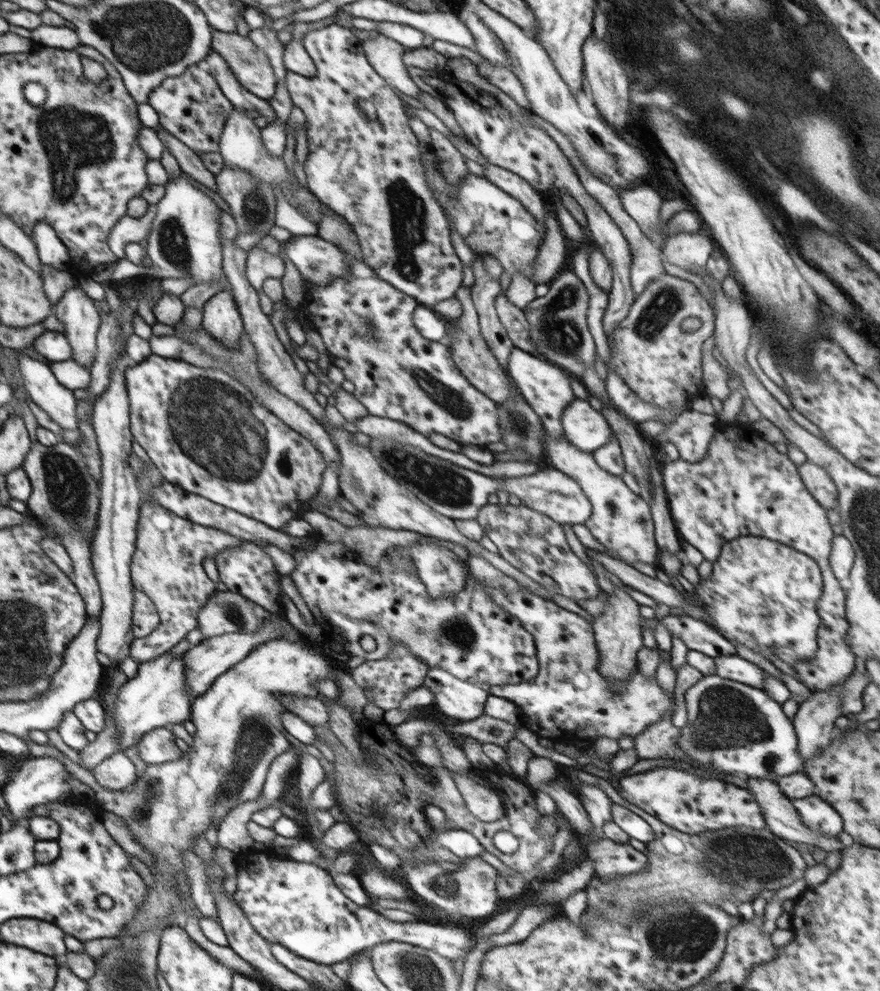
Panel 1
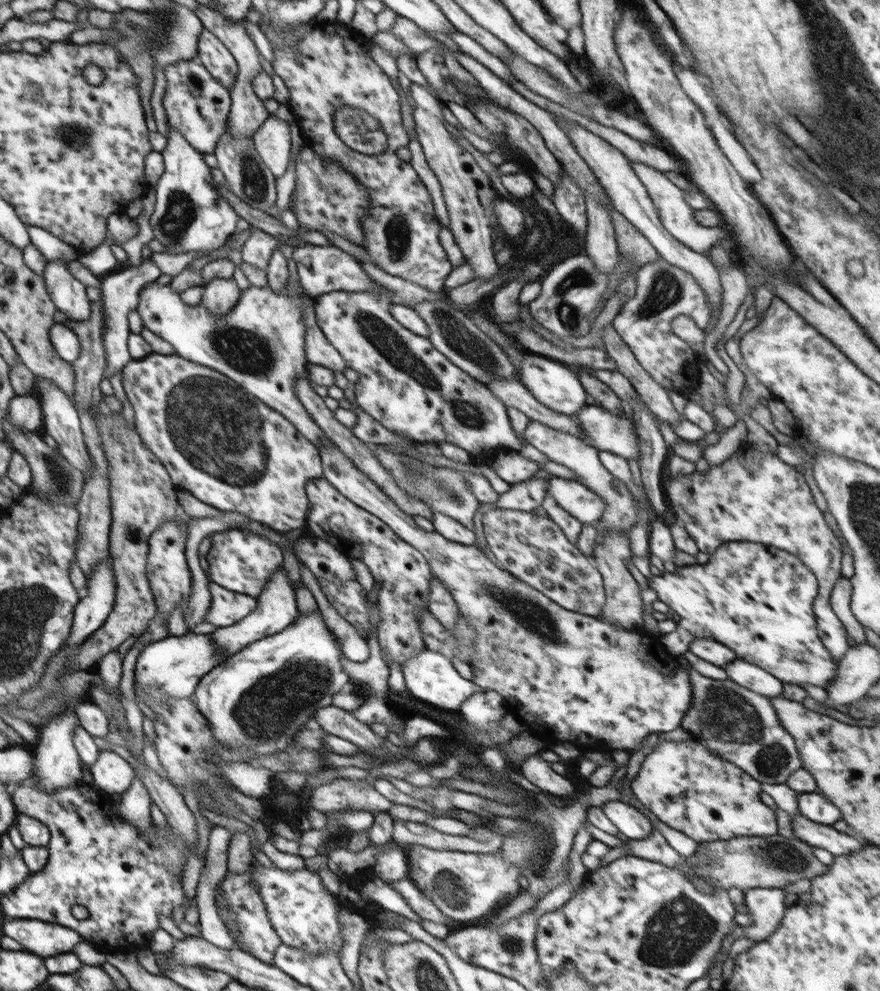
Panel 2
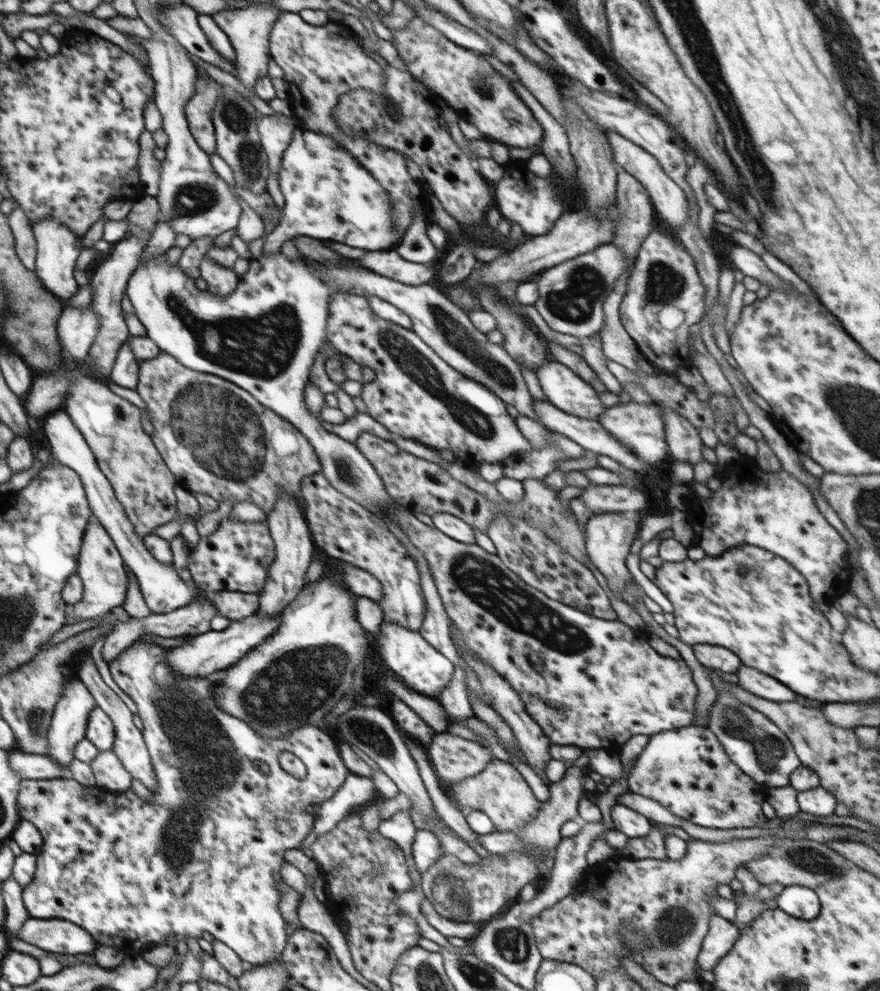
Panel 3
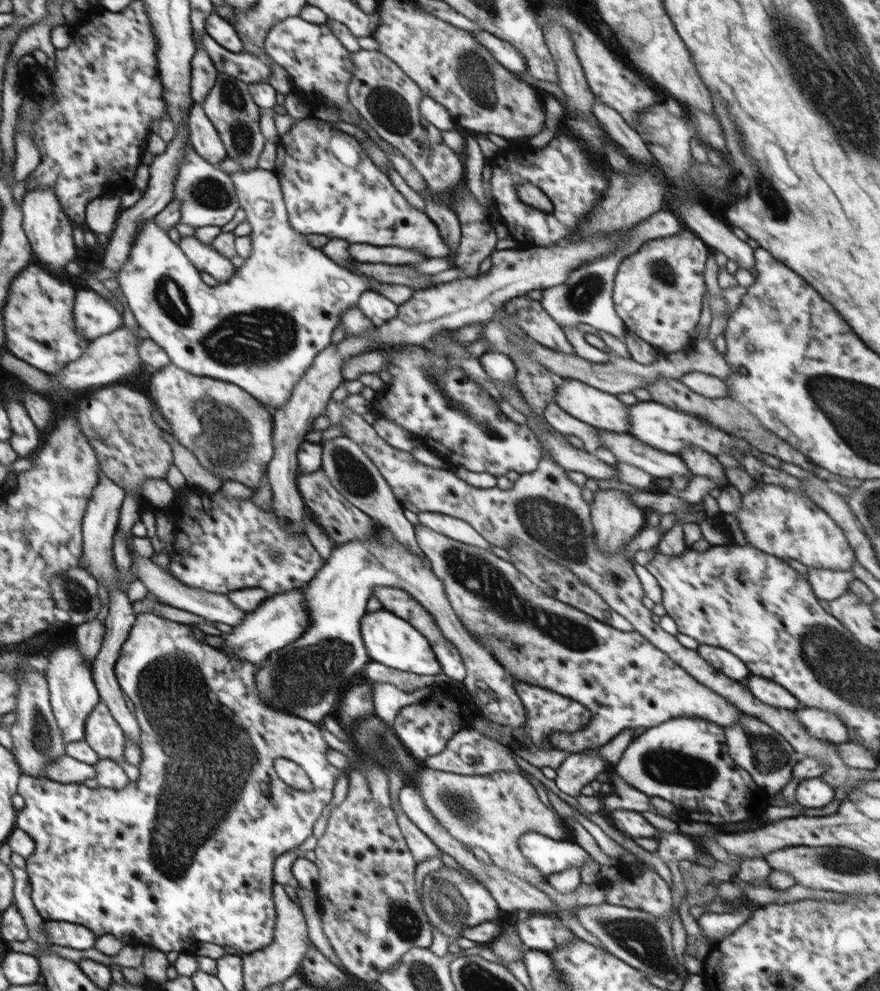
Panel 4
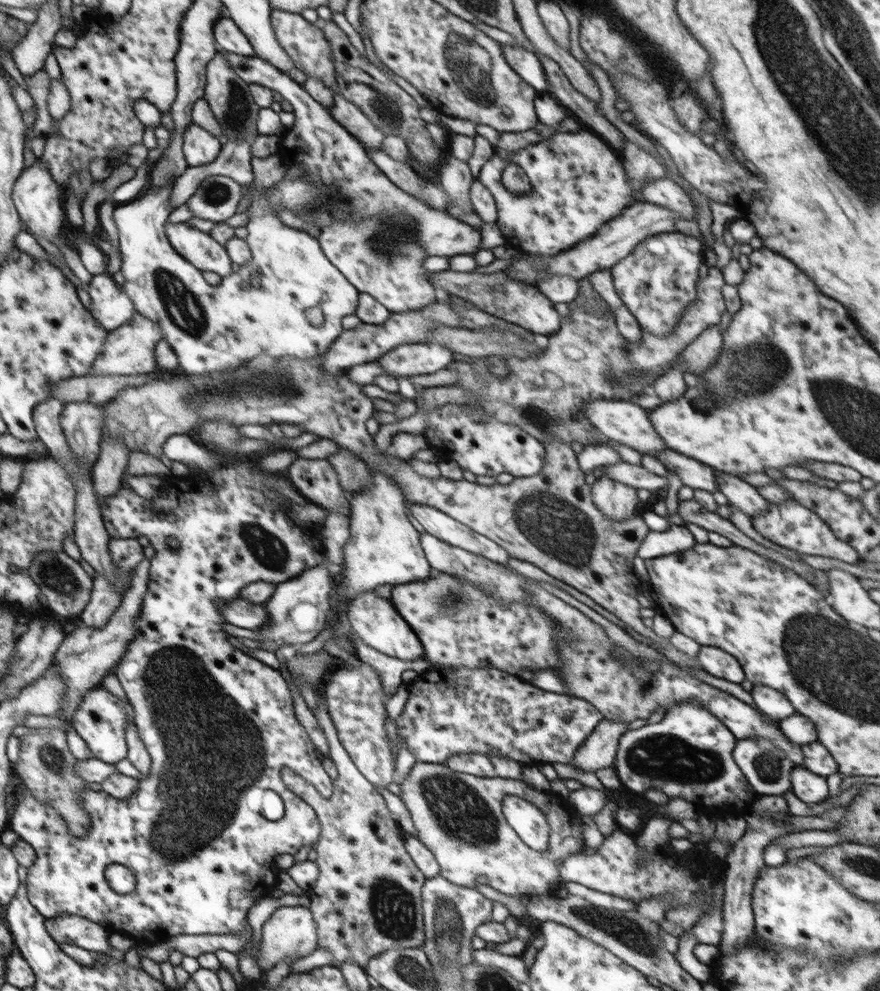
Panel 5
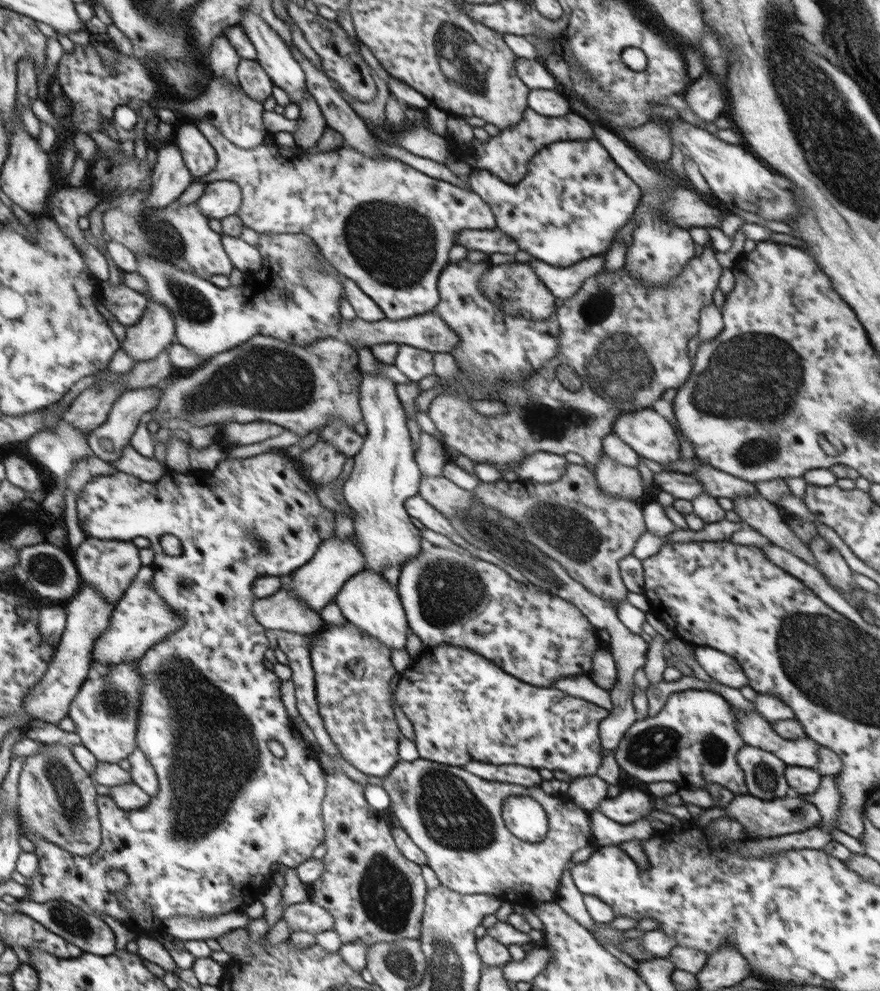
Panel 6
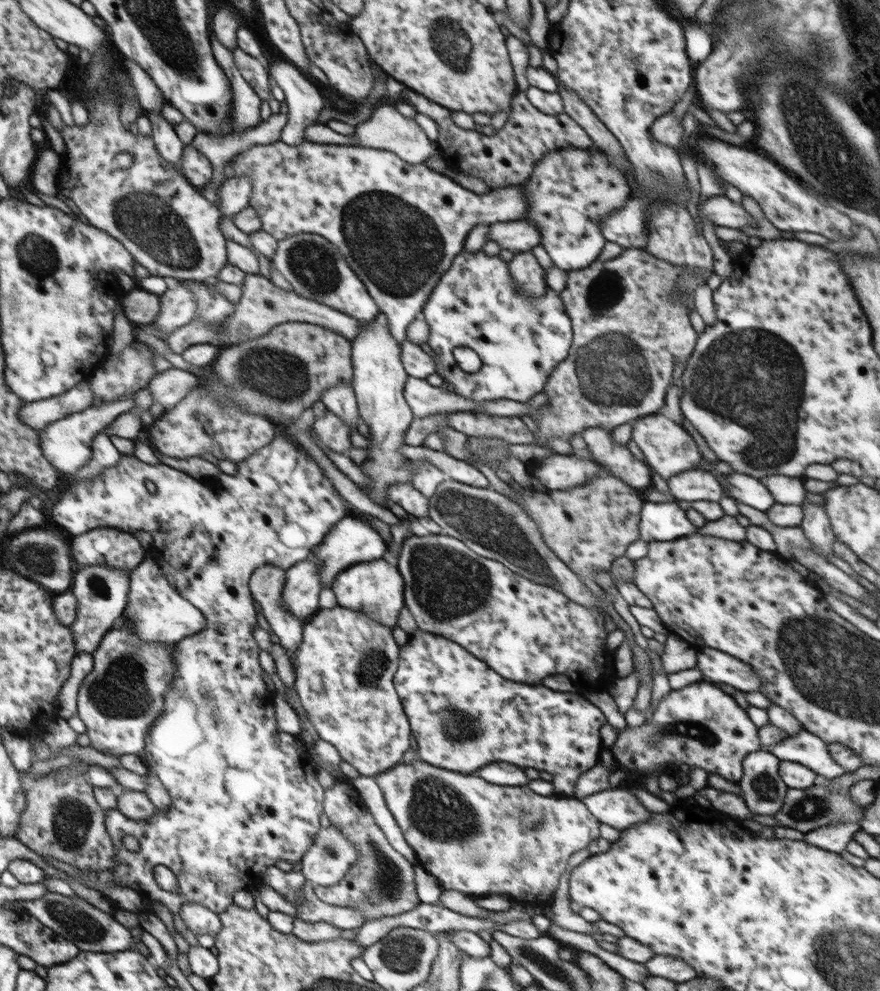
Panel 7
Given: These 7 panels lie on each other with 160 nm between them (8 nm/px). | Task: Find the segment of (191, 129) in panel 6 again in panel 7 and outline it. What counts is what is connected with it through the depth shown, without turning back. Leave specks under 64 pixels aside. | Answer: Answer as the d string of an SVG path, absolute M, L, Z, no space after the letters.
M192 143L183 148L180 168L188 182L199 191L211 182L214 172L211 162Z

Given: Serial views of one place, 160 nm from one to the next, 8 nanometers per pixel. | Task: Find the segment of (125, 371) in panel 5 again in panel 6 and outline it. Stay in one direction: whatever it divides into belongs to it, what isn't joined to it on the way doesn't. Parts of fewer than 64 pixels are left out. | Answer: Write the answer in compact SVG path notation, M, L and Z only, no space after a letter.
M149 301L142 318L126 329L121 349L135 363L154 360L175 338L172 314L163 304Z

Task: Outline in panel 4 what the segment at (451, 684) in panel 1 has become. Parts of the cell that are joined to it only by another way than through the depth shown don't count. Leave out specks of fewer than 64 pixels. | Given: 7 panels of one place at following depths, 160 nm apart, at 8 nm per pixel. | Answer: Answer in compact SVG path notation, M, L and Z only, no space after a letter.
M384 608L376 612L365 613L361 618L361 635L372 662L422 676L442 673L442 667L436 660L428 639L409 622Z

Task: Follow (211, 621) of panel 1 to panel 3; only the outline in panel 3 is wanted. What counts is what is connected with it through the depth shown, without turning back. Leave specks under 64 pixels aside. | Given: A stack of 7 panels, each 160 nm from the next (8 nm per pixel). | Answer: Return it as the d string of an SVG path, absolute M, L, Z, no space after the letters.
M214 591L209 593L209 599L218 614L229 620L252 616L259 607L258 592Z

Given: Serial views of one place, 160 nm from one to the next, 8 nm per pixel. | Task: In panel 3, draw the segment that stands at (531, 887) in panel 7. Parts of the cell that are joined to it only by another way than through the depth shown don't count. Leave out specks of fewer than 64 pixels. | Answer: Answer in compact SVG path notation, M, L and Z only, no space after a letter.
M492 757L486 768L470 778L464 778L460 782L455 782L451 786L442 788L444 796L460 810L467 814L471 811L481 811L488 815L493 822L494 831L517 832L517 828L530 822L538 816L540 804L534 796L533 790L528 783L520 783L520 778L516 768L508 761Z

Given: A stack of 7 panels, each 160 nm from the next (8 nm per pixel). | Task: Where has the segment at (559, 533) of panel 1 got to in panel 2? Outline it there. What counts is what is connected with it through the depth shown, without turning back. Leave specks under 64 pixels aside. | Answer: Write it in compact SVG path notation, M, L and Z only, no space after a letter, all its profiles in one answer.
M493 508L484 513L482 522L485 538L496 560L514 577L539 590L566 610L591 617L600 614L606 597L599 570L581 553L577 545L566 538L563 530L550 517L540 516L535 511Z

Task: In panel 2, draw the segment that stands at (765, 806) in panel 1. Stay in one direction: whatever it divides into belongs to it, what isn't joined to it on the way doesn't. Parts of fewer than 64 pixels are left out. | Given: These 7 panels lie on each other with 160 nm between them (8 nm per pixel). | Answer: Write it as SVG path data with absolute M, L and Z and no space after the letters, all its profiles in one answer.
M798 814L791 820L793 834L797 842L816 848L828 850L834 857L850 854L864 847L864 842L846 833L834 829L830 825L820 824Z

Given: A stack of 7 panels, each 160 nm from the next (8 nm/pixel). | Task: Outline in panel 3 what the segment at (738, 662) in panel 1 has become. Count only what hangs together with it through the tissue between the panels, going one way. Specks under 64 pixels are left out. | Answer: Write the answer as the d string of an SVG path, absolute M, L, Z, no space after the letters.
M743 665L738 672L738 684L744 690L766 700L778 700L778 702L796 701L798 696L788 690L784 684L774 680L772 676L758 672L754 668Z

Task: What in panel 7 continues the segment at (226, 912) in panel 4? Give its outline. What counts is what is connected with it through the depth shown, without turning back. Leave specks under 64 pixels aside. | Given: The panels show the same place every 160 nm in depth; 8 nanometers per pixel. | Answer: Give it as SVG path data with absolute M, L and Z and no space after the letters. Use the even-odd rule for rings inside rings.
M278 433L272 442L263 447L256 454L252 454L250 458L238 462L235 467L225 467L216 476L216 485L214 487L212 483L204 483L199 478L192 478L189 474L168 466L165 460L152 466L140 461L135 456L124 455L121 456L117 464L110 468L105 468L93 480L70 484L62 494L62 498L52 508L52 518L66 532L70 532L72 536L84 534L99 527L118 529L130 533L137 530L149 532L153 540L150 548L152 550L152 558L155 559L157 565L161 568L161 572L168 579L168 582L182 595L182 598L185 598L200 610L207 622L207 625L201 631L185 636L182 640L175 643L174 667L176 667L176 673L174 673L174 680L172 680L172 686L170 686L170 690L168 690L164 700L164 712L150 726L145 737L145 747L141 753L148 773L155 774L166 790L168 790L168 793L170 793L172 805L165 811L156 809L154 816L147 821L127 820L118 809L106 809L105 825L115 848L117 858L115 862L117 862L117 865L113 869L103 871L80 871L87 878L85 886L88 888L120 886L135 890L144 899L143 903L146 904L146 910L150 910L154 902L161 902L168 907L170 912L174 913L179 912L180 907L185 902L195 902L205 906L212 912L224 912L233 904L232 894L236 890L250 890L252 887L261 885L262 876L266 869L276 864L278 860L286 860L286 862L293 865L296 862L300 862L306 851L310 850L310 847L314 844L318 831L321 829L320 814L323 812L325 790L318 782L318 767L312 763L308 750L305 744L302 743L301 738L281 732L276 723L274 698L266 689L265 671L262 670L258 659L261 649L252 635L252 629L258 626L258 623L256 621L256 608L249 589L249 580L253 572L265 564L278 566L287 571L297 562L311 558L316 546L321 544L323 538L332 530L333 526L348 513L346 513L347 509L344 507L342 499L340 499L341 495L339 492L334 489L332 483L322 473L322 469L318 467L316 461L311 459L310 453L306 449L302 449L299 442L293 440L289 435ZM123 836L134 836L138 840L140 850L136 852L126 849L122 843ZM156 866L166 866L174 873L181 895L177 896L174 893L163 890L158 885L153 873Z

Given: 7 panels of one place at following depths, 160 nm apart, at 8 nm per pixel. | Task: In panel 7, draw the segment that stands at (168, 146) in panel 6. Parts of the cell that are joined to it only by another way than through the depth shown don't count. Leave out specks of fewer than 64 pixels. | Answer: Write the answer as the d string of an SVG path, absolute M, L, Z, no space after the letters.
M145 110L144 114L149 118L152 126L152 138L158 154L171 166L180 167L181 156L185 145L170 124L161 114L155 110Z

